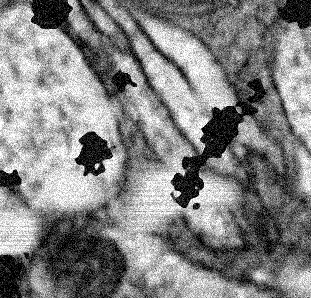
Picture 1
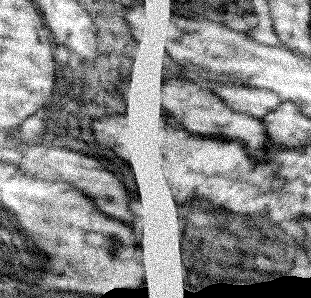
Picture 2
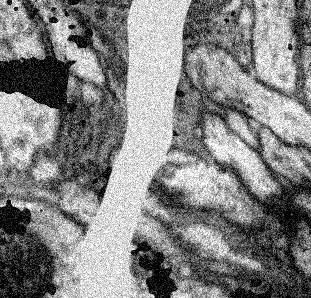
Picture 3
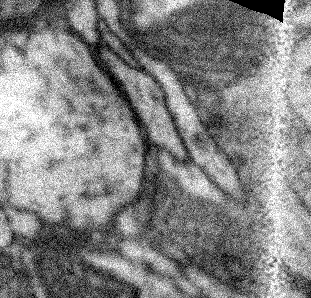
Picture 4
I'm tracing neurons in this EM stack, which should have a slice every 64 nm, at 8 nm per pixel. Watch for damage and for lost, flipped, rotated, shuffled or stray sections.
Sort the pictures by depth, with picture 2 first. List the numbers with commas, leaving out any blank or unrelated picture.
2, 3, 4, 1

